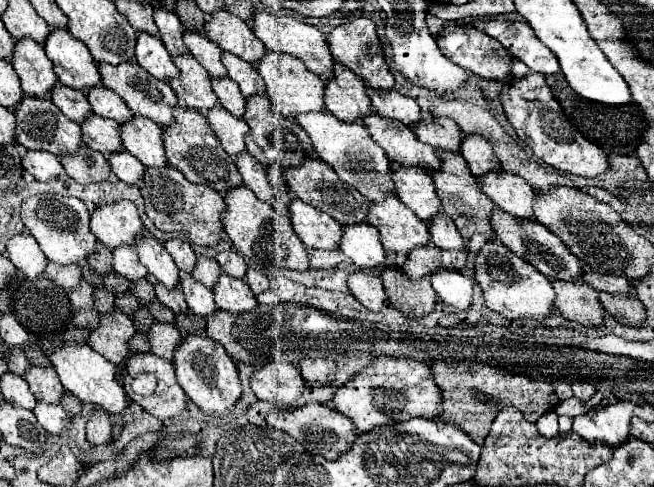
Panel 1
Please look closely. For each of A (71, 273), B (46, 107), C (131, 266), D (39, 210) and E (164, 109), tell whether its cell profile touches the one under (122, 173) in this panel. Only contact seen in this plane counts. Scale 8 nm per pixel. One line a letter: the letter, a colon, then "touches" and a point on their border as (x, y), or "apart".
A: apart
B: apart
C: apart
D: apart
E: apart

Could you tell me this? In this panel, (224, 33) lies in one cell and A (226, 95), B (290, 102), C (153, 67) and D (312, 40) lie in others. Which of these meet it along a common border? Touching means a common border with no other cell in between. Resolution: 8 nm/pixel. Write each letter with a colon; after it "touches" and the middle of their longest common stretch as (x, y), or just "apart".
A: apart
B: touches (261, 56)
C: apart
D: touches (257, 36)

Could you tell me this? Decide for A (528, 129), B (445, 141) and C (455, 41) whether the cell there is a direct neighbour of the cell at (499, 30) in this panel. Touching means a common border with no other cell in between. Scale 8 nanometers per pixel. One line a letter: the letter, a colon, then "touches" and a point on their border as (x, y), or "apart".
A: touches (541, 73)
B: apart
C: touches (494, 38)

